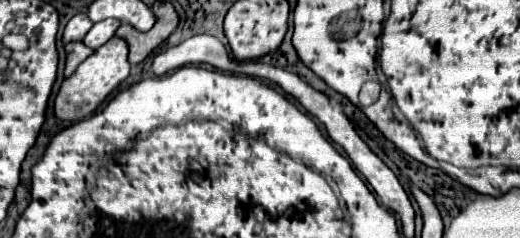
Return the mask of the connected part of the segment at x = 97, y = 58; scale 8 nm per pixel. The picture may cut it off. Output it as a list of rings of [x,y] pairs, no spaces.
[[[111,37],[93,55],[89,55],[89,59],[85,59],[85,63],[81,63],[81,67],[77,67],[77,71],[61,83],[53,103],[55,115],[63,121],[81,121],[91,113],[95,113],[95,109],[107,99],[107,95],[115,91],[119,83],[129,77],[127,53],[129,53],[127,43],[119,37]]]

